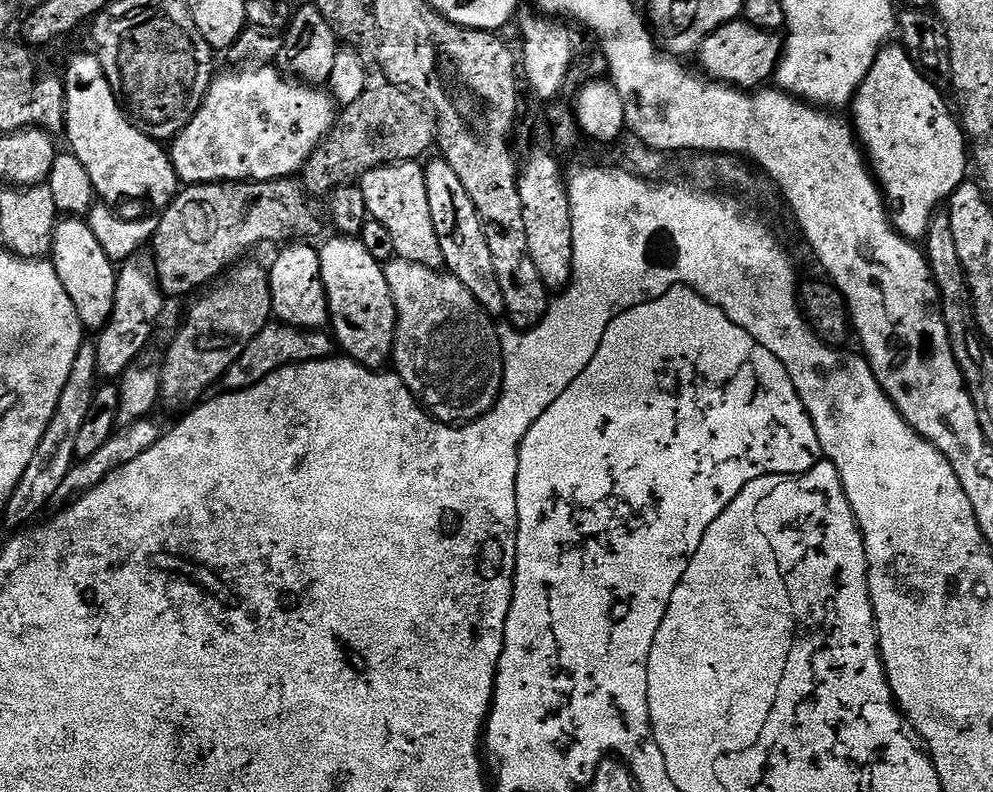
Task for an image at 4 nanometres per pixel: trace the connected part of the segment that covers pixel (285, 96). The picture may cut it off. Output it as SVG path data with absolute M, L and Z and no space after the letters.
M248 66L245 72L217 75L191 122L171 141L170 155L176 176L185 185L253 180L282 180L303 173L306 162L318 150L338 121L338 105L331 92L320 86L289 78L276 66Z

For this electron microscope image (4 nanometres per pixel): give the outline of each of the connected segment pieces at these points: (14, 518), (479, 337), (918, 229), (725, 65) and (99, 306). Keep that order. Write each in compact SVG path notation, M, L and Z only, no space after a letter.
M85 342L78 350L74 358L74 366L70 366L70 378L66 378L66 386L62 390L62 398L58 399L57 409L54 410L54 416L46 428L46 434L42 436L42 442L38 444L38 450L34 451L34 458L30 458L30 466L26 466L26 474L18 482L14 494L3 505L4 524L11 530L24 530L37 519L36 515L45 507L51 505L54 493L58 491L58 486L62 483L62 478L70 474L72 465L76 463L76 446L78 444L78 434L82 431L82 426L86 422L86 414L90 414L90 402L94 402L94 394L98 387L98 354L96 353L96 344Z
M395 258L384 264L384 273L396 307L395 375L402 378L424 411L442 424L459 426L485 416L495 406L504 385L504 351L492 317L484 312L474 294L447 271Z
M892 42L881 48L876 55L874 66L866 74L850 105L850 120L854 125L856 139L884 194L892 227L913 242L923 241L927 236L930 222L936 217L938 209L955 194L960 184L965 183L967 176L964 175L968 172L968 164L970 168L970 148L966 143L966 133L957 117L956 120L952 117L940 92L943 91L908 57L908 51L899 43Z
M743 18L731 20L724 24L714 34L702 42L698 53L699 71L707 79L719 82L741 90L756 90L767 80L771 81L780 65L780 58L784 50L784 40L780 32L758 30L758 26L750 26Z
M79 216L57 219L50 263L56 267L62 286L66 286L66 294L70 294L70 302L74 302L82 326L89 333L99 333L114 310L118 268L106 250L102 250L98 238L94 238L94 230L90 230L87 219Z

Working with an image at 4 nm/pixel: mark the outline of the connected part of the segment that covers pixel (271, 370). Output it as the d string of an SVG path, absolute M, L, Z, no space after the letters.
M270 322L257 334L254 342L234 358L231 366L225 370L222 377L223 387L230 392L241 392L250 386L258 386L270 374L274 374L283 368L289 368L292 364L305 364L315 360L327 360L337 351L338 345L327 331L314 328L295 328L289 324Z

